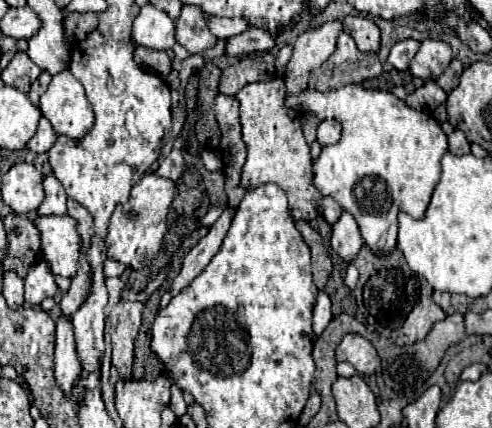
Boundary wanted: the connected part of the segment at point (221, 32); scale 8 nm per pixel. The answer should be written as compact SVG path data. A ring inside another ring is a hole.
M209 16L209 28L211 32L221 38L221 40L227 40L231 36L237 36L237 34L243 34L251 24L247 22L247 18L217 18L217 16Z

